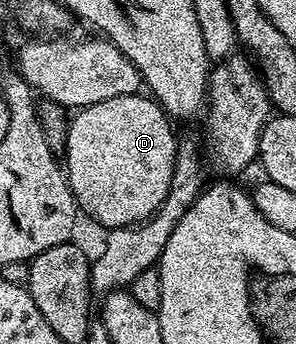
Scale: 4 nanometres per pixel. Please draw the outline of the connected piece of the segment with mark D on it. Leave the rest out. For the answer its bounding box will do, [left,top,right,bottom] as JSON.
[63,93,179,229]

